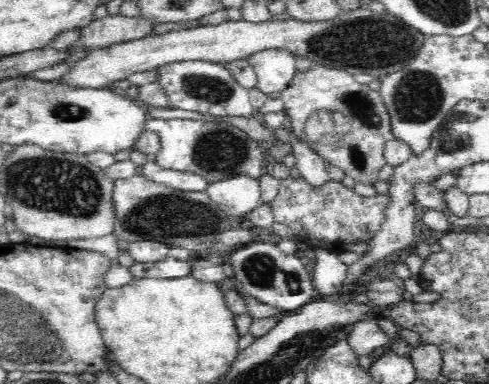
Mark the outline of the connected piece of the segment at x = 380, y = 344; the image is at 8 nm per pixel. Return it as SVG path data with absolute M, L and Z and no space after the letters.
M378 317L365 318L356 325L348 337L346 346L353 349L357 356L372 355L378 348L388 350L394 341L377 324Z

